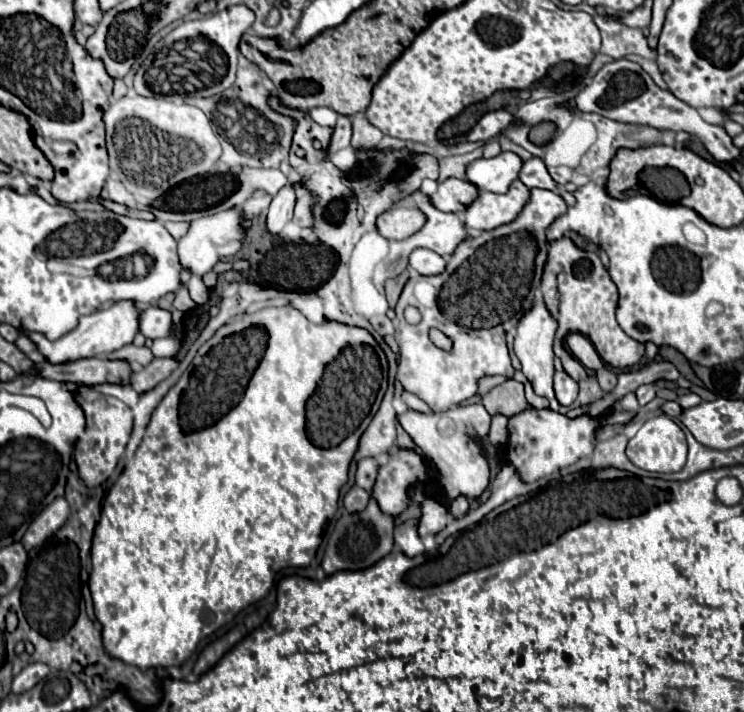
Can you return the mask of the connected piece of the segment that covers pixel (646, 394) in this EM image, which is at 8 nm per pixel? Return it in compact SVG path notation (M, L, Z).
M641 385L641 387L637 387L635 395L637 395L639 405L645 405L645 403L649 403L655 397L655 387L653 385Z

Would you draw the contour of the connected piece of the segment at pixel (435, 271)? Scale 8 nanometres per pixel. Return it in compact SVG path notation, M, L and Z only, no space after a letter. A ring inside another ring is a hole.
M415 249L409 257L409 265L419 275L439 275L445 271L445 259L431 249Z

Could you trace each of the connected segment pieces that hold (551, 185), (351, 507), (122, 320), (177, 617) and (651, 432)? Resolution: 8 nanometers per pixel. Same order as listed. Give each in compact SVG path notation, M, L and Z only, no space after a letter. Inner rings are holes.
M535 157L523 163L521 173L519 173L519 181L529 189L537 187L537 189L555 191L555 187L557 187L557 183L551 179L551 175L545 169L545 163L541 159L535 159Z
M351 487L351 489L347 491L345 499L343 499L343 505L345 505L347 511L355 513L355 511L365 509L367 501L369 501L369 493L367 493L365 489L361 489L361 487Z
M119 301L107 309L99 309L91 315L81 317L79 325L57 341L49 341L41 333L25 333L25 335L29 337L31 343L35 343L37 351L43 355L45 361L49 361L53 365L61 365L61 363L77 361L77 359L85 359L85 357L107 357L109 353L113 353L133 341L133 337L137 333L137 325L139 325L139 311L133 307L133 301Z
M293 305L275 307L275 309L261 309L257 313L249 313L233 323L223 325L197 351L193 365L187 367L187 371L181 375L181 379L169 389L169 393L157 405L149 425L147 425L147 433L145 433L135 457L129 461L129 475L127 475L127 467L125 467L125 471L121 473L117 483L109 489L107 499L103 503L101 519L99 519L99 525L95 527L95 533L93 533L89 589L91 589L91 597L93 597L95 617L103 627L101 639L103 639L105 653L109 653L109 657L113 657L113 659L125 661L127 665L135 665L141 671L147 671L151 667L179 667L193 655L193 651L197 649L197 643L201 639L215 633L221 625L229 623L239 611L243 611L251 603L261 601L269 593L271 581L277 571L281 571L285 567L307 567L317 553L325 523L337 511L339 489L347 481L349 463L357 451L363 431L367 429L367 427L363 427L363 423L369 421L369 417L373 417L378 411L386 392L383 390L385 387L383 384L387 384L387 382L385 355L377 347L373 335L367 333L365 329L349 327L349 325L335 323L335 321L325 321L321 325L315 325L315 323L307 321Z
M659 413L651 419L647 419L641 429L629 439L629 445L625 449L629 461L645 471L651 473L675 473L681 471L687 461L687 439L683 429L665 413Z

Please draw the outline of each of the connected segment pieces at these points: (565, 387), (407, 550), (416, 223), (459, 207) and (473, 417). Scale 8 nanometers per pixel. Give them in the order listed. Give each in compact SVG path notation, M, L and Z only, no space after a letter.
M559 359L555 361L555 379L553 379L553 389L555 389L555 397L559 401L559 405L573 405L573 401L577 399L577 383L563 371Z
M409 519L395 527L395 545L399 545L407 557L415 557L425 551L417 527L419 527L419 519Z
M393 207L377 219L377 229L387 239L407 239L425 225L425 215L419 209Z
M447 179L443 183L439 183L437 191L433 195L429 195L431 205L435 205L441 211L447 213L457 213L457 211L465 211L467 205L477 197L477 189L463 179Z
M481 403L455 407L453 419L449 419L447 427L443 423L443 413L419 413L413 409L397 415L397 423L409 433L417 449L425 455L427 463L433 467L437 481L445 487L449 499L457 495L475 499L485 491L489 485L489 463L483 451L483 439L489 433L491 415Z

